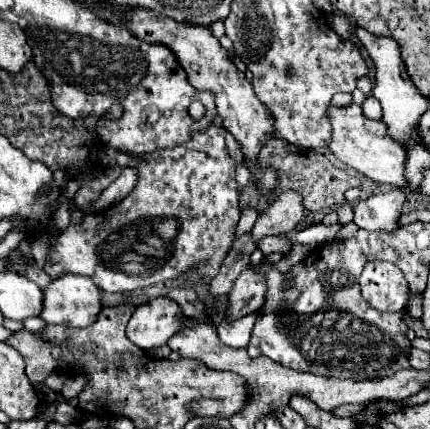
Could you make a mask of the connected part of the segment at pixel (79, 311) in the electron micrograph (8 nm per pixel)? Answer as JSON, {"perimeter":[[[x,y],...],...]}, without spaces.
{"perimeter":[[[61,275],[43,289],[43,309],[39,317],[45,323],[87,327],[101,311],[99,289],[81,275]]]}

